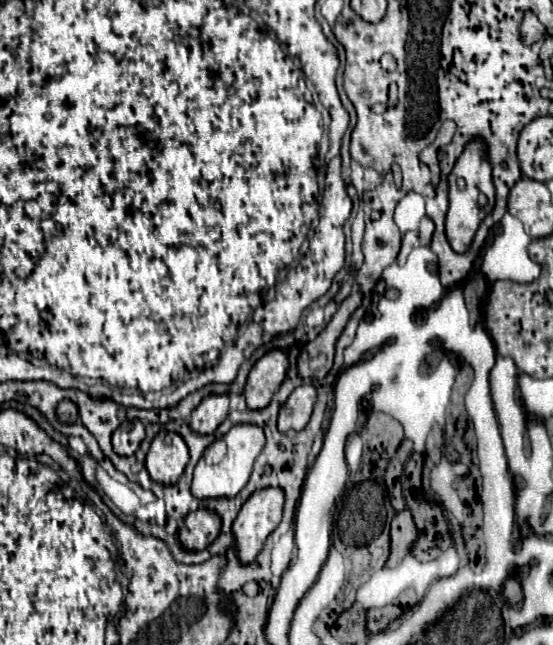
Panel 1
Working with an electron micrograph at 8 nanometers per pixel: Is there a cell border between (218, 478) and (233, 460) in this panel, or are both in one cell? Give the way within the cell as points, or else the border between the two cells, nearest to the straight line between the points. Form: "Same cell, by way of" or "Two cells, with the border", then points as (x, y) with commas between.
Same cell, by way of (221, 469)

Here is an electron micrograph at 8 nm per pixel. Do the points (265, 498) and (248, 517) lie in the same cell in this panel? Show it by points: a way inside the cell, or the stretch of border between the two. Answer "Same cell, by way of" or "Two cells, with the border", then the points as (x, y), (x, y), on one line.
Same cell, by way of (262, 507), (249, 515)

